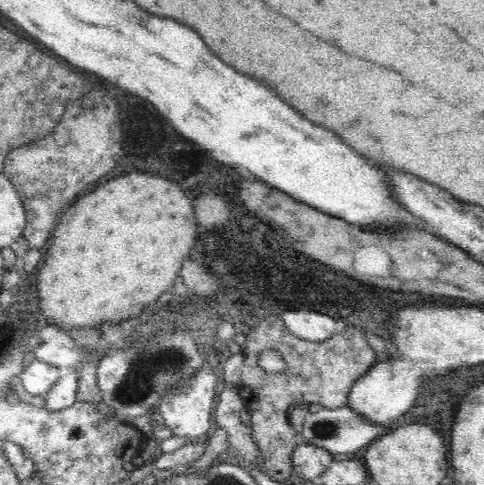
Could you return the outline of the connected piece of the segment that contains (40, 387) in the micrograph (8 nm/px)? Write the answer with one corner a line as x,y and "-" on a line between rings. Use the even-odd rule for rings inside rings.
34,358
28,366
23,367
20,377
26,393
46,398
60,376
58,368

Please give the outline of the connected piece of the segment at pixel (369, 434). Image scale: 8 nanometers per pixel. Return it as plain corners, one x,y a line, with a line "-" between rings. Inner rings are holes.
348,405
336,410
324,407
318,412
311,412
306,415
299,438
301,442
325,448
332,455
346,452
353,452
359,455
366,446
380,438
390,428
389,426
378,426
368,422
363,416
352,411

